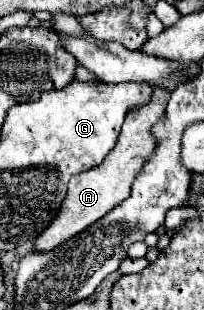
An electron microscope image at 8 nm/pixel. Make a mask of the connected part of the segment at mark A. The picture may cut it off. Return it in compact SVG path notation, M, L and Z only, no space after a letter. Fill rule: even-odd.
M154 89L152 103L148 103L146 107L134 109L126 115L126 121L122 125L118 141L116 141L114 149L106 155L106 159L100 165L96 165L94 169L90 169L86 173L78 173L70 179L68 193L64 197L62 207L60 207L58 215L54 217L54 221L36 237L34 251L48 253L48 251L60 247L64 241L72 239L74 235L78 235L80 231L90 227L90 223L102 219L102 215L106 215L110 209L114 209L114 205L122 203L122 199L126 199L130 195L134 175L142 169L142 163L150 157L150 151L154 149L152 125L158 123L158 119L162 119L162 111L166 109L168 97L170 97L170 91Z

